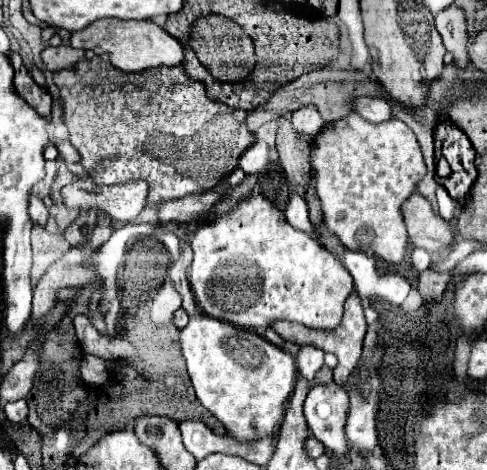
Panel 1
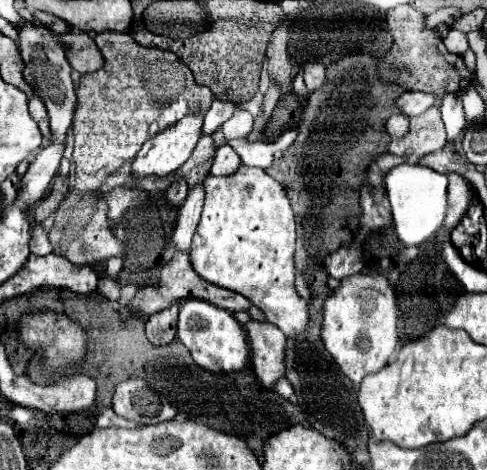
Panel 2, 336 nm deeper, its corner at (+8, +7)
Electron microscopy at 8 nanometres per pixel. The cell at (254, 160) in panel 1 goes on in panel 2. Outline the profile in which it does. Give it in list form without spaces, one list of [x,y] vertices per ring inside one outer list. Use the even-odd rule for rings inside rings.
[[[238,109],[238,111],[222,125],[222,131],[224,131],[226,139],[246,137],[246,135],[252,131],[252,123],[254,123],[254,117],[252,117],[248,111]]]

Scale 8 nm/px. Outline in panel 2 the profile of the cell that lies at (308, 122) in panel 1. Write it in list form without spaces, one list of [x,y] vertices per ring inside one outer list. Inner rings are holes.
[[[310,61],[304,67],[304,83],[308,91],[318,89],[324,83],[324,63],[322,61]]]

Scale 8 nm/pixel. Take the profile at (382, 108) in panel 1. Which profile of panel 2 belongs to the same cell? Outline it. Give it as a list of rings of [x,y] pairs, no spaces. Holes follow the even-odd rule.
[[[404,93],[398,97],[396,105],[400,107],[400,111],[406,115],[406,117],[414,117],[414,115],[420,115],[424,113],[428,107],[436,105],[436,95],[434,93]]]

